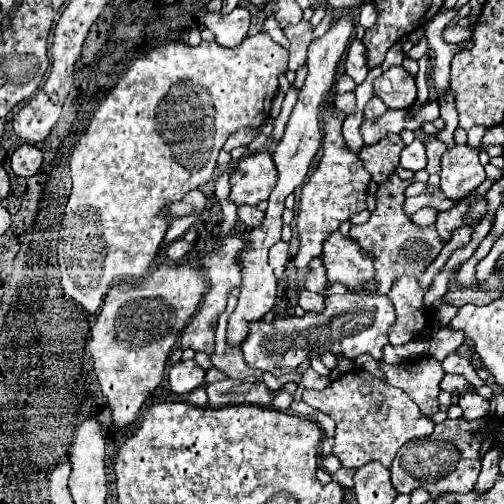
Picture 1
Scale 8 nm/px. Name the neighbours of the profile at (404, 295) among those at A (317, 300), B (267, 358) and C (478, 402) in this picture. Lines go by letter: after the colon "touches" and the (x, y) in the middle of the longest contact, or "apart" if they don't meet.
A: apart
B: touches (395, 317)
C: apart

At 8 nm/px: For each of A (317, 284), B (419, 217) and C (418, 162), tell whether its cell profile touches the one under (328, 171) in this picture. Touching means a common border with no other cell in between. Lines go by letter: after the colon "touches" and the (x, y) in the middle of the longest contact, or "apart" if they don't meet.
A: touches (308, 269)
B: apart
C: apart

